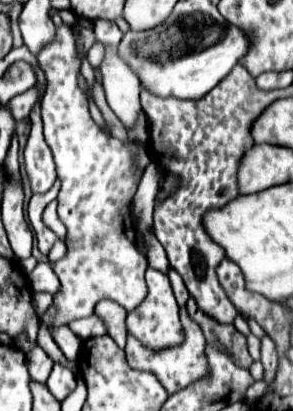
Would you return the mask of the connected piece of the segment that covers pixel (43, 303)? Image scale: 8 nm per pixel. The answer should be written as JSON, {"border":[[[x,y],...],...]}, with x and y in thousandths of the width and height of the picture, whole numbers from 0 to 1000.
{"border":[[[119,710],[119,715],[113,715],[113,749],[119,749],[119,759],[126,759],[133,769],[167,749],[174,735],[181,735],[181,720],[174,720],[167,710]]]}

